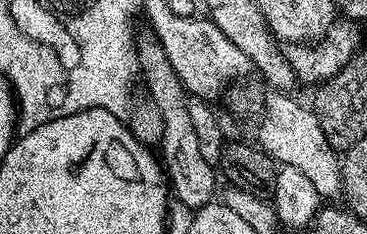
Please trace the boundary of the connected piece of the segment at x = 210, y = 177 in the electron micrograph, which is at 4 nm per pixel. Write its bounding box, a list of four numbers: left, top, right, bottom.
[138,34,217,209]

